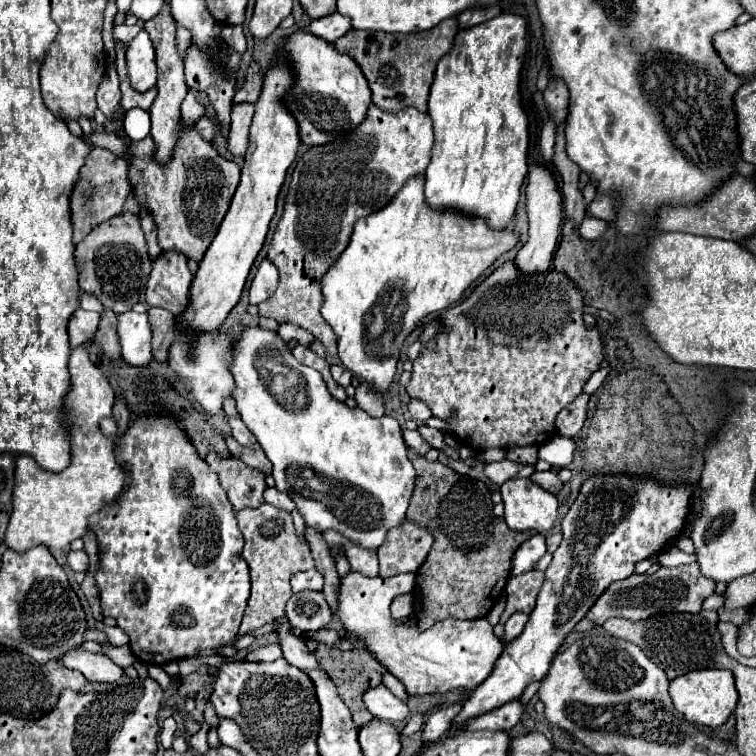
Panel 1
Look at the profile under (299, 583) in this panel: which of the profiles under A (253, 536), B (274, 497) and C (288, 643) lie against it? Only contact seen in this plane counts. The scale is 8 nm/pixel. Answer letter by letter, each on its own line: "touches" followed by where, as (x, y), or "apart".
A: touches (294, 574)
B: apart
C: apart

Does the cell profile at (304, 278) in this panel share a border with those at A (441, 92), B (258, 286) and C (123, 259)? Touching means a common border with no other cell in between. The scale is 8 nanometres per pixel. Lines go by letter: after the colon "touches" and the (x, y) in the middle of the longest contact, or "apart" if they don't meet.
A: touches (432, 140)
B: touches (277, 283)
C: apart

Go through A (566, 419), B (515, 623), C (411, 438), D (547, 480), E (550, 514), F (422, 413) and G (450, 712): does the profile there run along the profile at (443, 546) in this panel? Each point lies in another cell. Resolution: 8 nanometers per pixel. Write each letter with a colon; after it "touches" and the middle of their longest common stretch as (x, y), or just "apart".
A: apart
B: apart
C: touches (416, 451)
D: apart
E: touches (510, 526)
F: apart
G: apart

